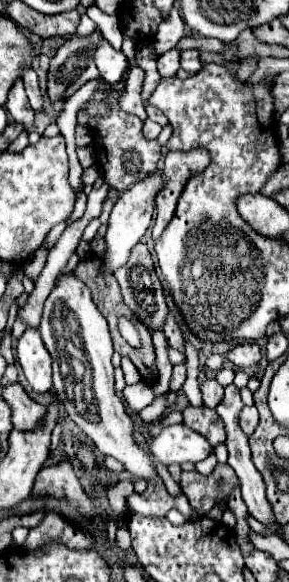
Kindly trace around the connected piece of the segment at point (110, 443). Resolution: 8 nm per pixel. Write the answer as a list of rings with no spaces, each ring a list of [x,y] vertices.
[[[72,273],[64,275],[58,281],[58,285],[54,287],[54,291],[48,295],[38,331],[52,357],[52,379],[54,379],[52,389],[58,395],[58,399],[62,401],[68,417],[94,441],[96,449],[102,455],[110,455],[110,457],[122,461],[128,473],[132,473],[134,477],[146,477],[146,479],[156,477],[156,471],[154,471],[148,455],[132,439],[134,421],[126,413],[124,403],[114,393],[114,367],[110,363],[114,349],[112,349],[112,337],[108,333],[108,323],[106,323],[104,315],[96,309],[88,287],[80,279],[76,279]]]

